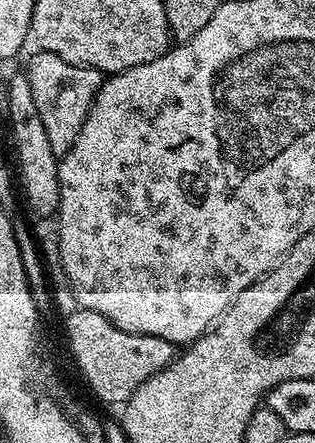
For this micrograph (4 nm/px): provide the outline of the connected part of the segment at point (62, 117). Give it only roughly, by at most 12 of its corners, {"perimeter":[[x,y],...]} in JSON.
{"perimeter":[[38,51],[24,67],[52,153],[68,153],[103,72]]}

